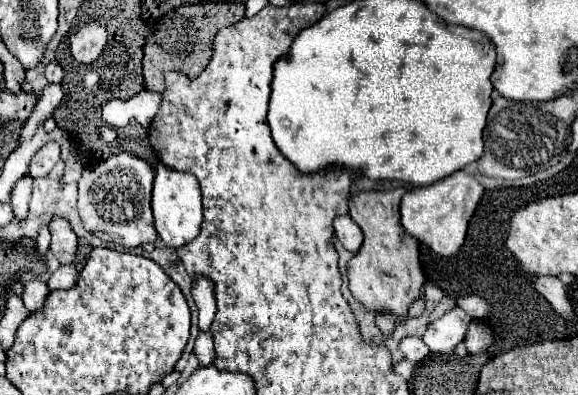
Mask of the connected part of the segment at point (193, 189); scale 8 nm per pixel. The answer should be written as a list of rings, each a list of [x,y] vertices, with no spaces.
[[[158,163],[152,190],[152,212],[156,231],[168,247],[190,243],[200,233],[202,225],[202,195],[198,179],[192,173],[166,169]]]

